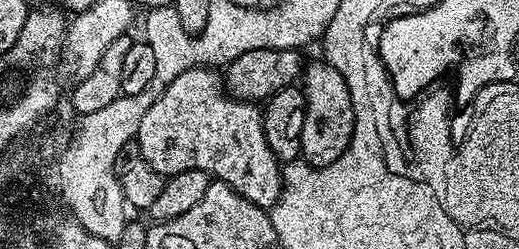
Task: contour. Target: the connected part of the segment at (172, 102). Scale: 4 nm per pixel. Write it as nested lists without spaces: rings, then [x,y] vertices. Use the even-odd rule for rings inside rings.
[[[207,66],[193,67],[180,73],[179,77],[168,85],[159,101],[151,105],[151,109],[144,114],[135,138],[135,146],[141,150],[138,151],[140,158],[160,175],[178,175],[192,167],[208,171],[210,176],[235,189],[255,205],[272,209],[277,204],[277,198],[281,196],[282,164],[275,157],[275,153],[271,153],[271,145],[267,145],[261,113],[262,108],[258,104],[234,99],[216,70]]]

